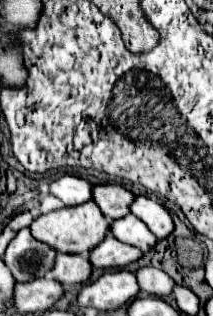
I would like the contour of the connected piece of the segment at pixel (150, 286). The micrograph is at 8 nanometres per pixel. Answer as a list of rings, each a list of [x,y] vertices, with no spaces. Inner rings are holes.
[[[143,267],[135,275],[137,281],[141,281],[141,291],[155,297],[169,297],[173,293],[173,287],[177,285],[165,271],[155,267]]]

